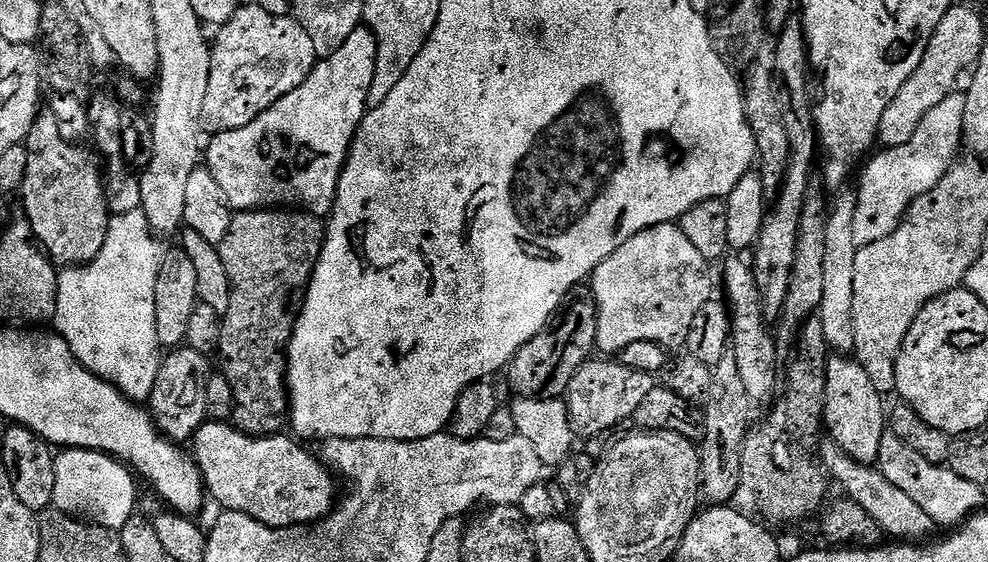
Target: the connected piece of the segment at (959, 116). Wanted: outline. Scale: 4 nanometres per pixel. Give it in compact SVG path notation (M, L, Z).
M951 99L938 102L938 106L934 106L926 118L922 118L922 126L914 130L914 138L910 138L906 146L884 148L880 153L877 151L871 157L873 160L869 159L863 165L865 168L860 176L860 188L855 189L858 211L854 213L854 242L859 248L894 234L897 226L904 221L912 201L934 190L934 186L938 186L940 179L956 163L962 152L964 113L960 110L952 112L952 103Z

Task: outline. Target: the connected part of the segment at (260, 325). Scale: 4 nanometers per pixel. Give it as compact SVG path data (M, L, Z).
M303 210L236 212L230 222L230 230L226 230L226 238L222 238L218 246L232 291L230 310L222 313L224 325L218 353L219 371L230 382L230 390L234 390L231 423L238 431L253 438L281 435L289 423L288 347L296 329L296 317L304 307L308 283L320 261L325 235L326 228L321 217Z

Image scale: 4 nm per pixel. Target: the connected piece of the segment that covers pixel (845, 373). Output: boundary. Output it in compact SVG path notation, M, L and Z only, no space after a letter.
M836 354L829 359L824 391L824 423L827 435L850 458L860 464L875 465L886 431L885 397L874 385L866 370L851 355Z

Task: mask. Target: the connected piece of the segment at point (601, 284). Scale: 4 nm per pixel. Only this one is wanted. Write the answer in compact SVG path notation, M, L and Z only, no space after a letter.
M679 223L659 224L658 226L650 226L646 230L642 230L638 234L634 234L634 238L630 238L626 242L622 242L622 246L618 246L618 250L609 260L603 260L599 266L593 270L590 277L590 287L596 305L598 306L598 330L596 331L596 347L604 354L618 354L626 346L630 346L630 342L654 342L661 344L666 350L676 350L679 346L687 345L688 335L690 334L690 325L693 324L698 310L702 310L702 306L706 306L708 300L713 299L712 280L708 277L708 268L710 262L706 258L702 258L702 254L698 254L698 249L690 242L690 238L686 238L686 234L682 234Z

